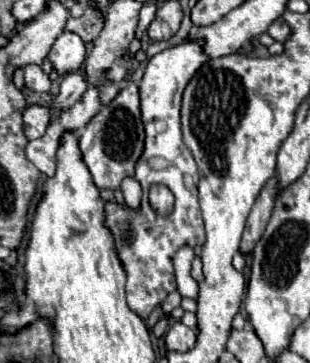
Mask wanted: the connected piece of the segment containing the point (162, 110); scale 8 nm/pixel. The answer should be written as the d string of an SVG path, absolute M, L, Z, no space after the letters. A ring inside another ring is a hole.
M188 40L150 58L140 82L140 112L146 140L134 174L134 178L142 184L142 202L138 210L132 210L118 202L106 202L104 206L104 226L114 236L118 260L128 274L128 306L132 312L142 316L142 320L146 320L152 310L160 306L170 292L176 290L172 268L174 254L182 246L202 246L206 242L204 222L198 206L198 166L192 152L184 146L180 130L182 92L194 72L208 60L202 52L202 44L204 40ZM152 184L168 186L176 196L174 212L170 216L160 216L150 210L148 188Z

